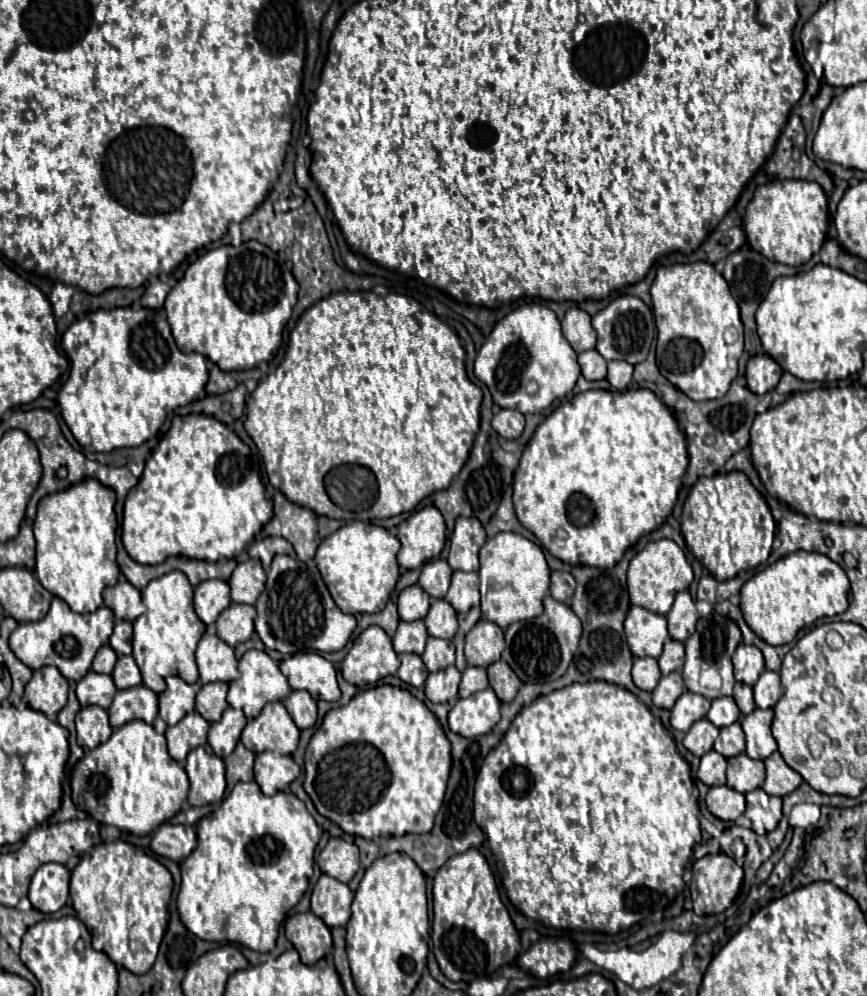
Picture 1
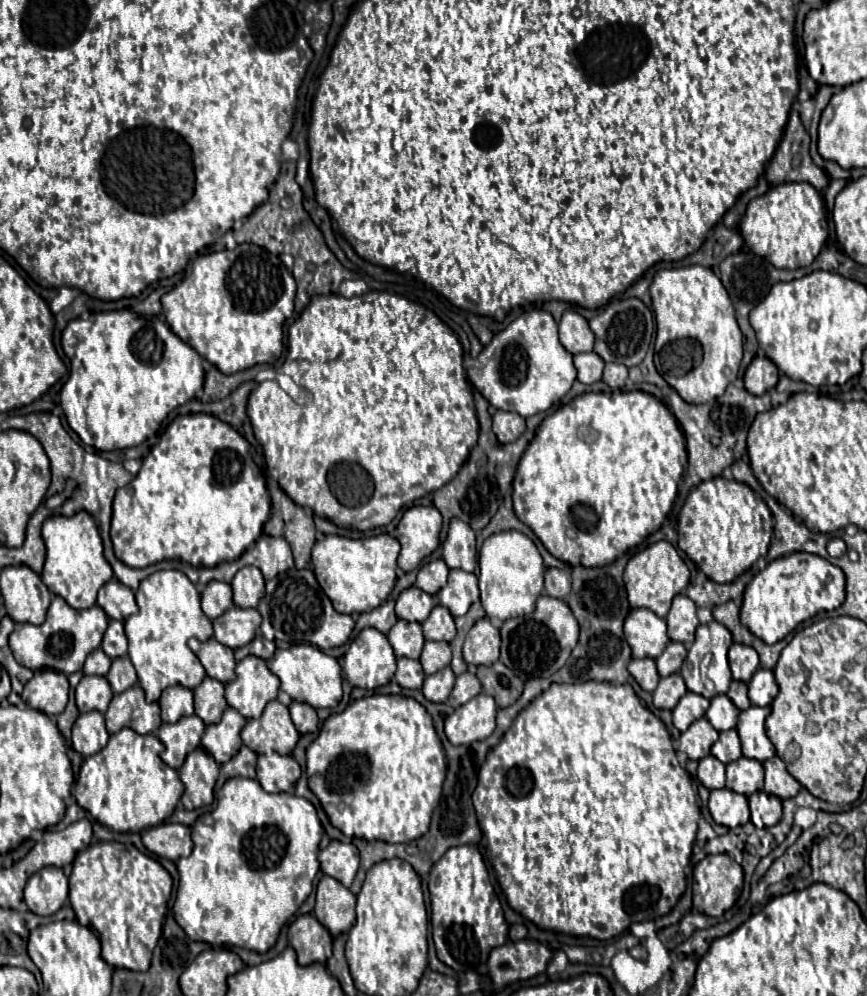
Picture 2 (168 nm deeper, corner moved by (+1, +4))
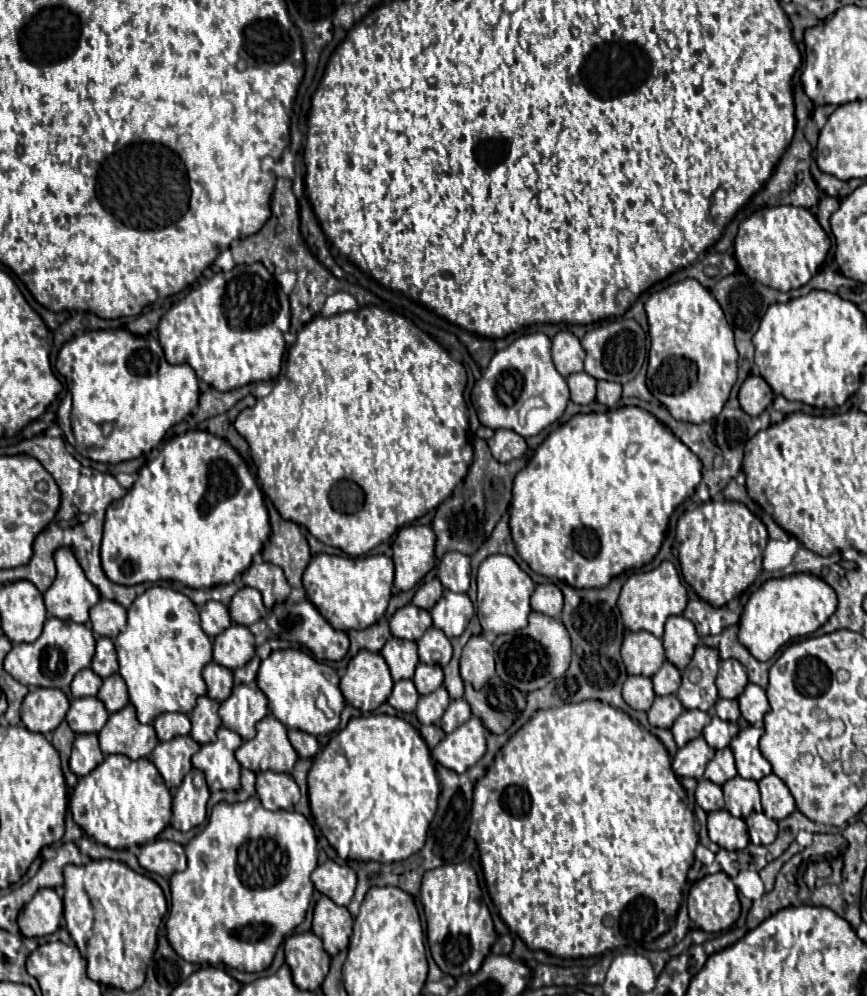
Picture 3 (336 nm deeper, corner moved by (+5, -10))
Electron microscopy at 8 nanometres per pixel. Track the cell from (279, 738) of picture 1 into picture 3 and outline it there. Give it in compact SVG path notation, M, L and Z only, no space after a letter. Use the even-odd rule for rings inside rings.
M266 715L256 725L256 737L244 741L236 751L236 759L244 769L254 773L258 771L276 771L276 773L292 773L298 755L288 741L286 727L274 717Z

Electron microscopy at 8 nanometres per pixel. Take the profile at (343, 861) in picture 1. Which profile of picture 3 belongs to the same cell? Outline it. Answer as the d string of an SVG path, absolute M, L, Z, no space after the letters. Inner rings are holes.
M326 861L312 871L314 887L330 897L336 905L346 907L354 895L356 887L356 873L348 865L338 865L334 861Z

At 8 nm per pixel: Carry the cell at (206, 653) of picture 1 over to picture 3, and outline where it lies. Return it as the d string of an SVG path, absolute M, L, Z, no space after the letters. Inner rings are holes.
M208 663L202 671L202 677L208 685L208 697L216 699L216 701L224 701L228 699L228 695L232 693L234 687L234 677L232 671L226 667L220 667L218 663Z

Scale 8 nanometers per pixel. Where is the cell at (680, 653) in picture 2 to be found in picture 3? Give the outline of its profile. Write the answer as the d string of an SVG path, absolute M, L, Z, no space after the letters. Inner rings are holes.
M666 661L666 663L660 667L660 671L652 677L654 693L656 693L656 695L672 695L672 693L678 691L680 681L682 681L680 671L678 671L672 663Z

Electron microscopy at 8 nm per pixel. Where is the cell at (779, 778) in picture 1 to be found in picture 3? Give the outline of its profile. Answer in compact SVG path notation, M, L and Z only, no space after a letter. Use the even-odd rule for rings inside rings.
M774 773L760 779L758 785L760 785L760 793L762 793L762 809L770 819L774 819L774 821L786 819L796 809L790 789Z

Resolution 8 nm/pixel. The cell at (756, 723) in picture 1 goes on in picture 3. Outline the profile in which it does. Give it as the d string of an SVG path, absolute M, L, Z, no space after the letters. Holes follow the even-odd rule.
M744 727L736 739L732 739L730 749L736 759L736 769L742 779L754 779L760 781L762 777L772 773L770 763L764 759L764 755L758 749L758 741L762 737L762 727Z

